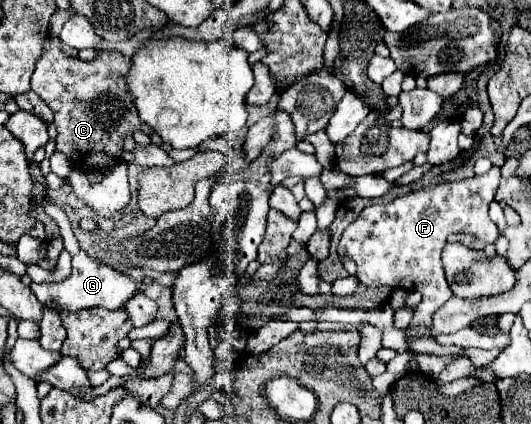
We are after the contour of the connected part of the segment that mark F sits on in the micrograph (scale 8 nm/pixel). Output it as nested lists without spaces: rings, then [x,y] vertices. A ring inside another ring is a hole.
[[[492,168],[486,172],[486,176],[474,176],[468,180],[460,182],[442,182],[436,186],[426,186],[416,192],[398,196],[394,202],[388,204],[372,204],[360,212],[360,216],[344,230],[340,244],[338,244],[338,258],[350,258],[354,260],[358,268],[358,280],[364,286],[376,288],[376,286],[390,286],[390,288],[402,288],[402,290],[416,290],[422,294],[422,302],[414,310],[414,316],[408,324],[406,330],[406,350],[412,352],[412,340],[418,338],[432,338],[438,344],[454,344],[460,348],[480,348],[480,350],[494,350],[494,348],[506,348],[510,344],[508,334],[494,334],[494,336],[480,336],[472,328],[466,328],[466,332],[456,332],[456,334],[440,334],[434,336],[430,332],[432,328],[432,314],[452,296],[450,288],[444,288],[444,268],[442,268],[442,248],[446,242],[454,240],[458,234],[472,234],[476,238],[474,250],[484,250],[486,244],[496,242],[498,230],[496,224],[488,218],[488,204],[494,200],[494,194],[498,190],[498,180],[500,180],[500,168]]]

